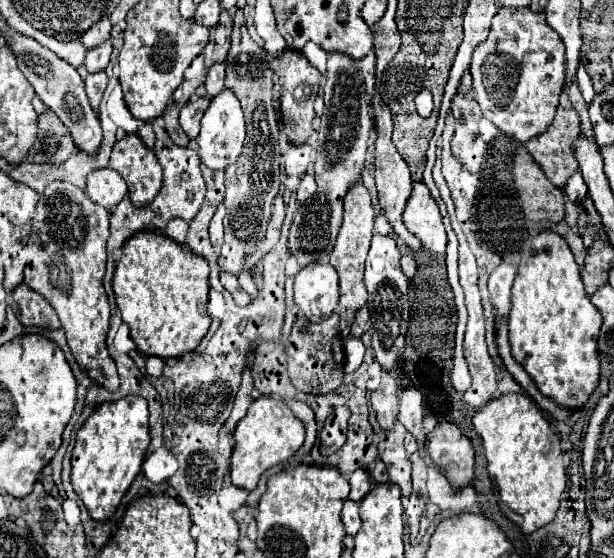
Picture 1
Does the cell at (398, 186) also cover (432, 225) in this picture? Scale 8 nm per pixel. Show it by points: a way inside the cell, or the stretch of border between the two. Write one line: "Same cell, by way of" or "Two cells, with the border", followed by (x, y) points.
Two cells, with the border (413, 181), (412, 191), (403, 213), (403, 221), (405, 227), (420, 239), (422, 243), (421, 249)

